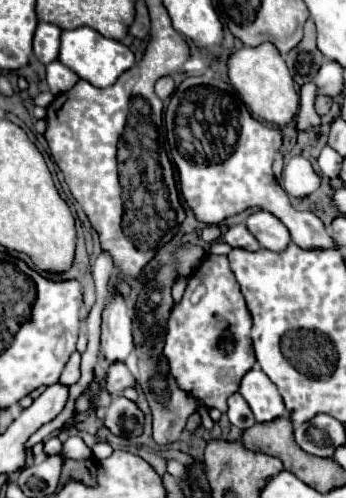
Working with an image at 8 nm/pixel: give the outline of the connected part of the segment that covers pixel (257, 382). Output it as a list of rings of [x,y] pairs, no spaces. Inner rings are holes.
[[[258,365],[252,367],[242,377],[238,393],[246,399],[246,403],[250,405],[258,423],[272,421],[272,419],[282,417],[286,413],[276,385],[268,379],[266,373],[262,373],[262,369]]]

